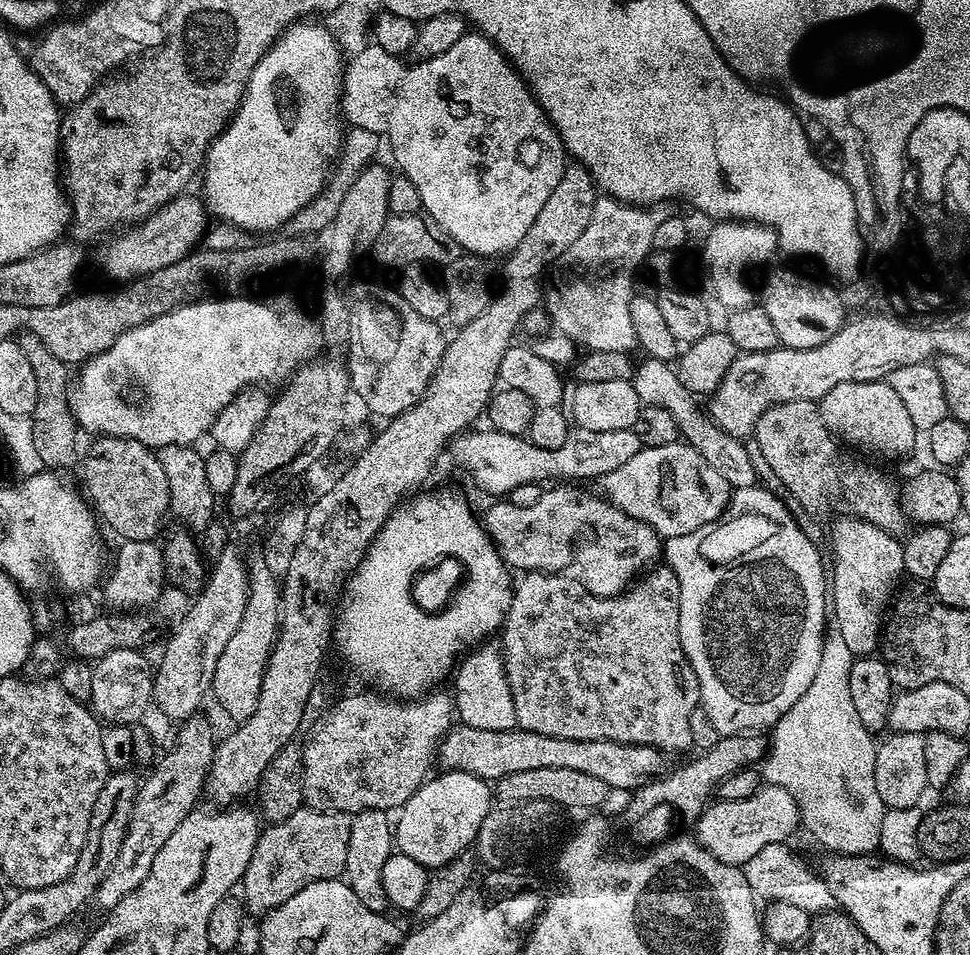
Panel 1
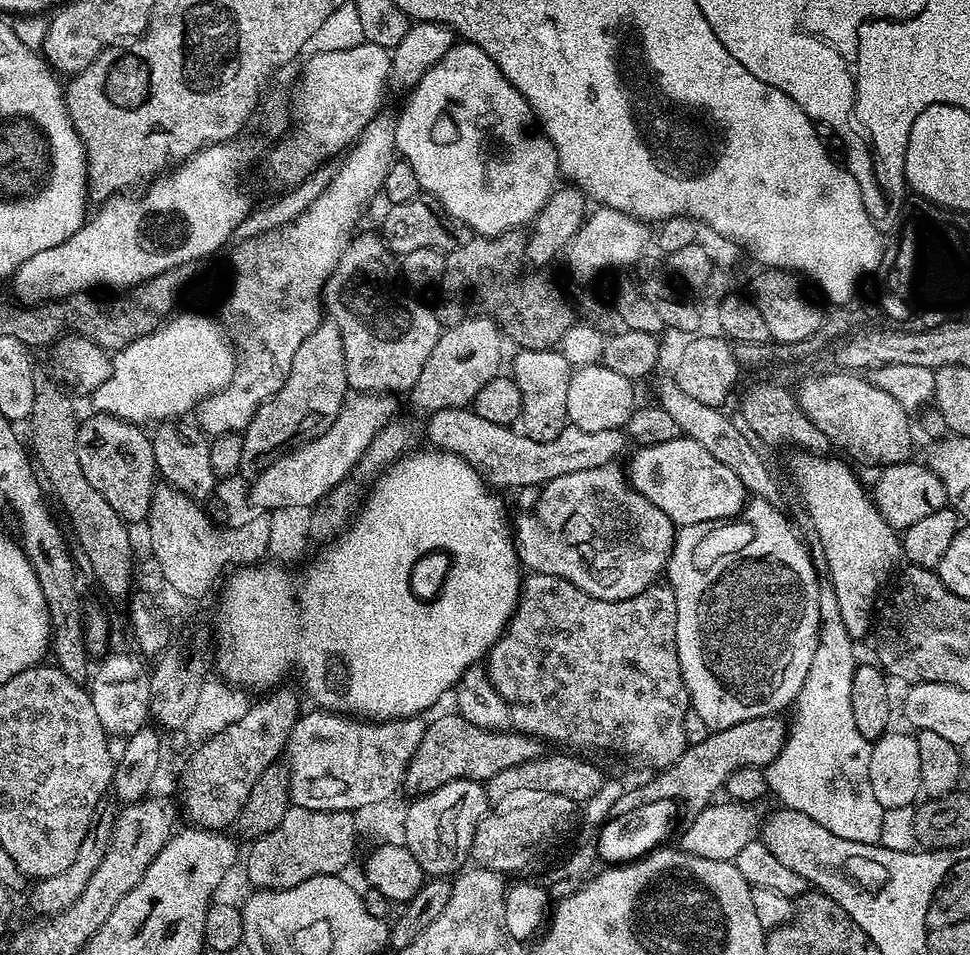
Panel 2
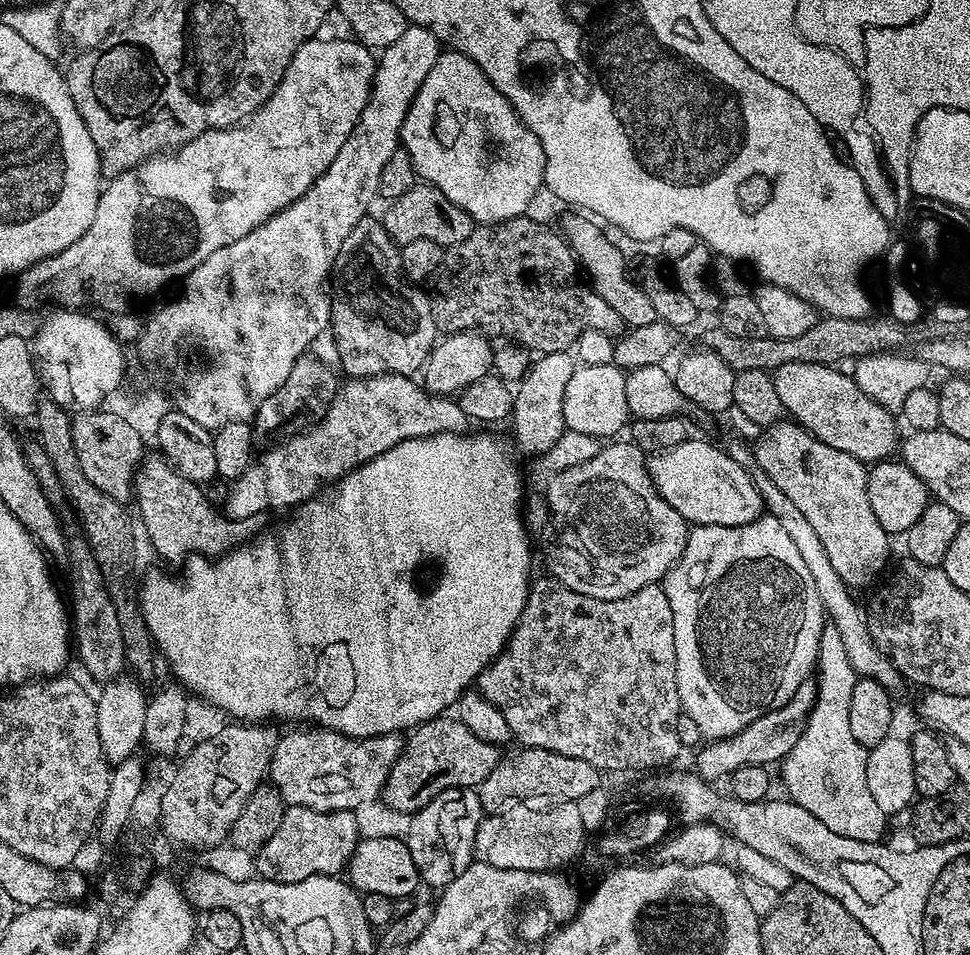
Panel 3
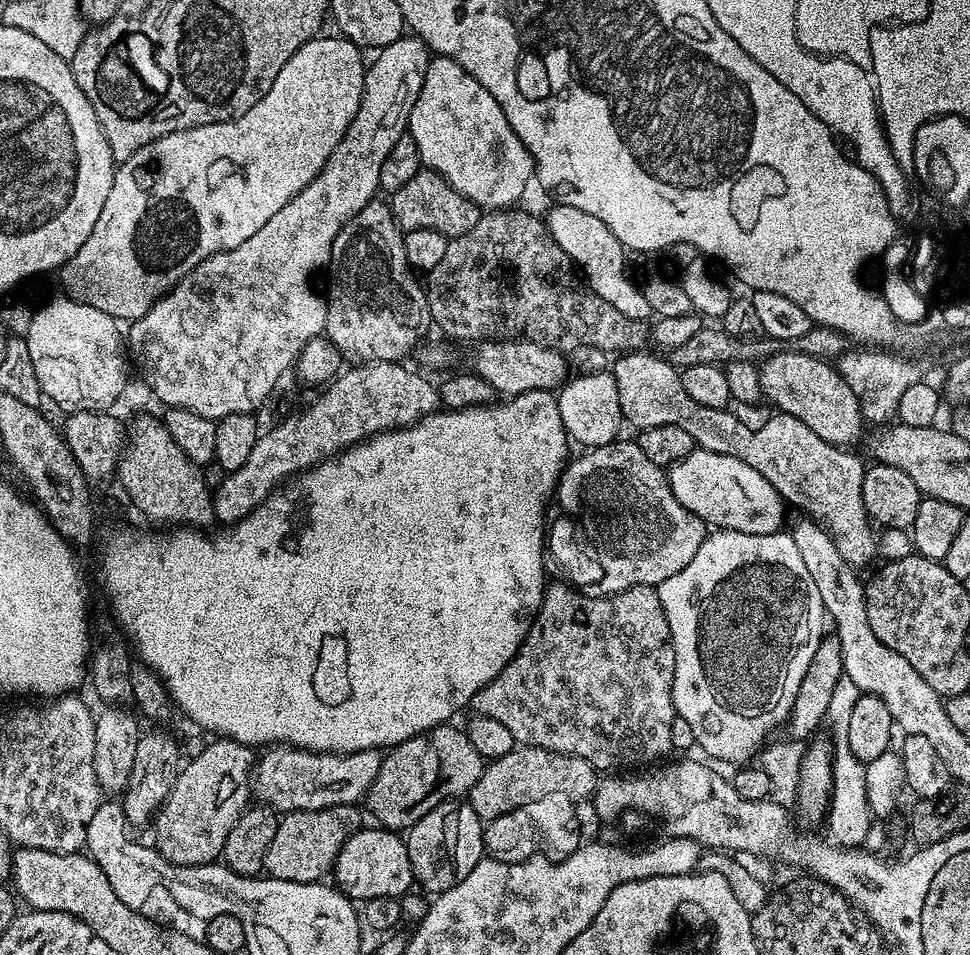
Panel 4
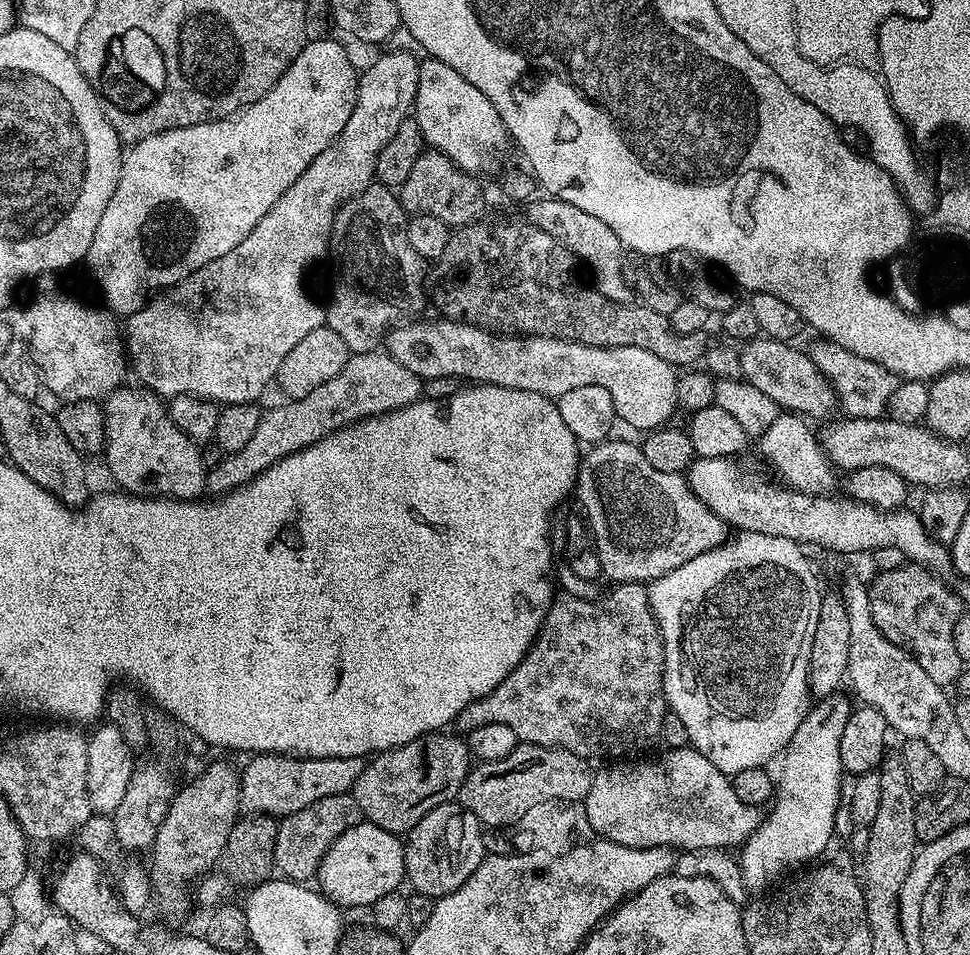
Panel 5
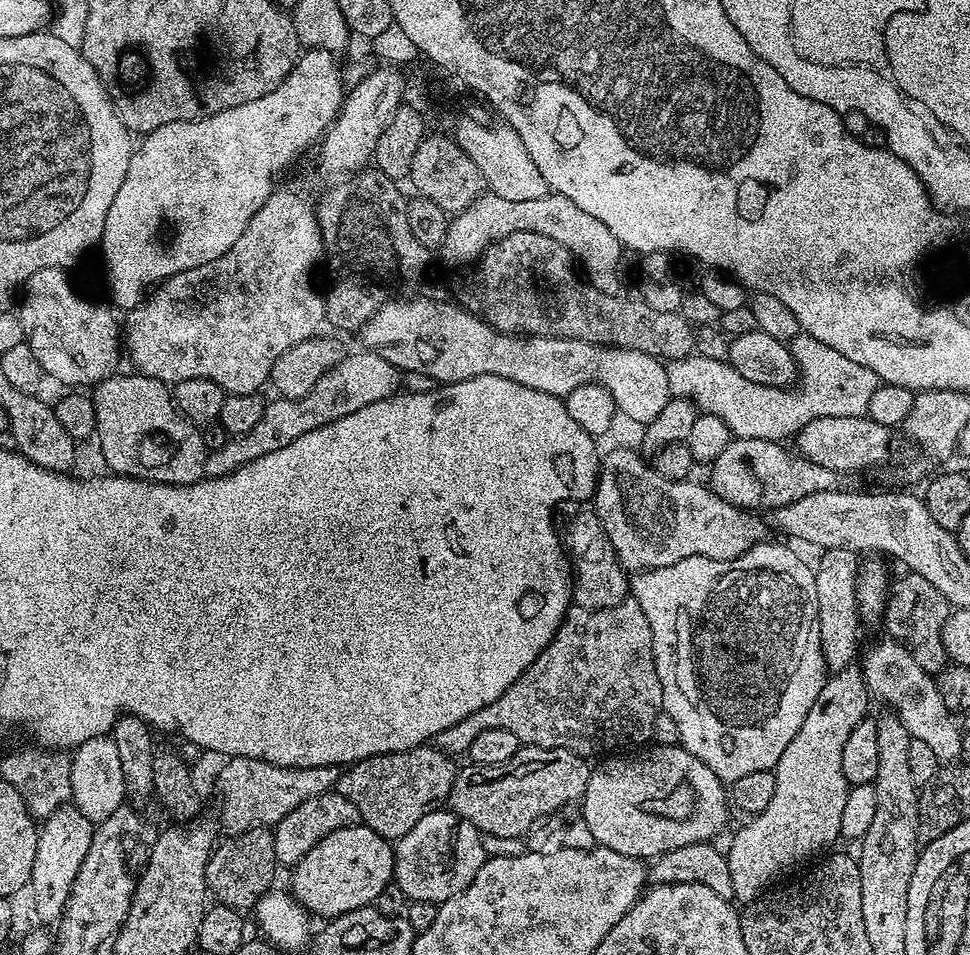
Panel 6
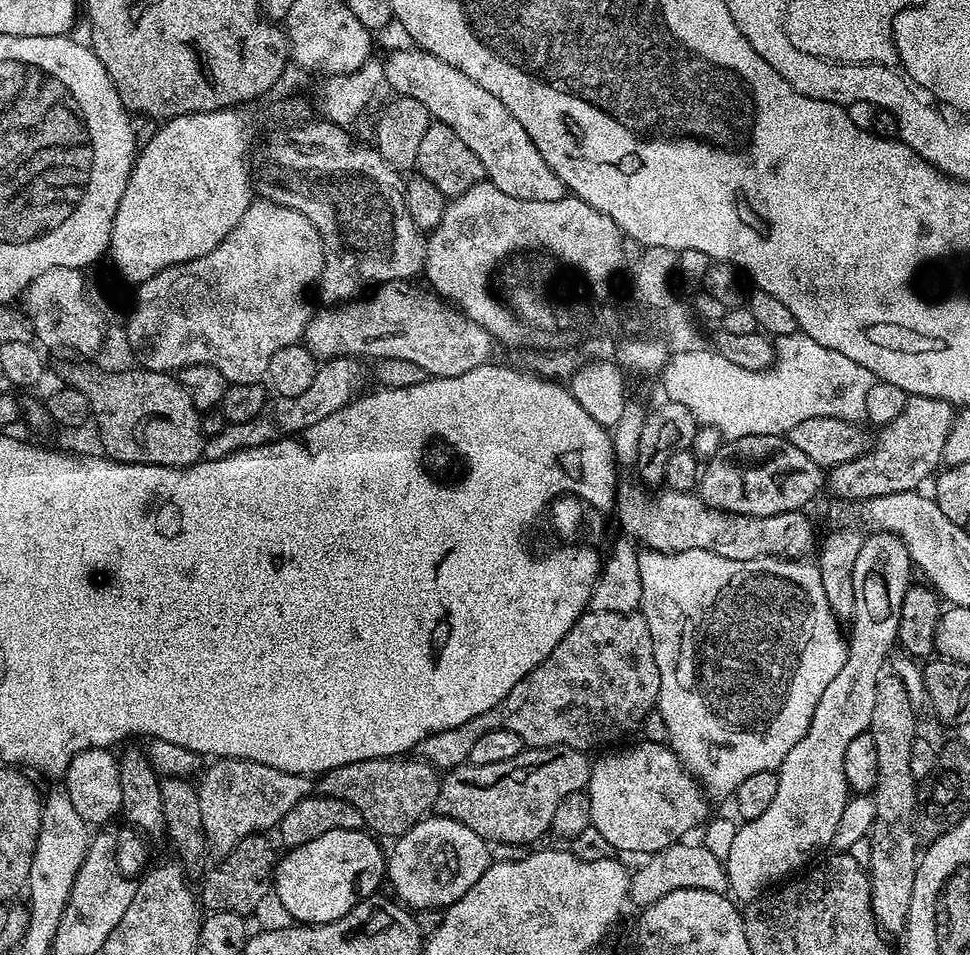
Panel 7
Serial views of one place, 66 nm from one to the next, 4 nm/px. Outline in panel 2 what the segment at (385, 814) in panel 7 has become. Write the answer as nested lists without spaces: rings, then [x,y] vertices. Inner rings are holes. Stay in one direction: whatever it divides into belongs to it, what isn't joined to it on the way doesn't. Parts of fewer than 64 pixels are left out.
[[[459,714],[452,716],[440,716],[433,724],[429,723],[424,730],[424,737],[406,770],[403,791],[409,792],[409,797],[425,796],[438,786],[446,786],[446,782],[455,780],[479,780],[487,782],[494,778],[494,774],[502,774],[502,770],[510,770],[510,766],[522,766],[524,762],[538,760],[545,755],[545,741],[536,740],[533,736],[527,736],[515,730],[506,732],[487,732],[482,730],[482,726],[474,726],[474,722],[466,722]]]

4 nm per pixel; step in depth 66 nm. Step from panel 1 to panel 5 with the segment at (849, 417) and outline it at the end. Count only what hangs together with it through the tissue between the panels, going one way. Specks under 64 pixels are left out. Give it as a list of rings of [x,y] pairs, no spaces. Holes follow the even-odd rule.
[[[765,336],[747,341],[740,350],[741,375],[756,390],[775,402],[783,411],[807,416],[809,419],[826,417],[837,407],[836,392],[818,370],[811,355],[796,348],[789,341],[770,339]]]

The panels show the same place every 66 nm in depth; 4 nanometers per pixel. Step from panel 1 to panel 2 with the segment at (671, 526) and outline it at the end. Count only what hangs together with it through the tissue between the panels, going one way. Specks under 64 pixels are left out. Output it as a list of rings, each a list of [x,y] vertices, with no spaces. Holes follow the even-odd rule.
[[[681,434],[674,438],[674,442],[662,442],[662,446],[637,447],[632,456],[632,465],[627,465],[626,475],[633,488],[641,492],[666,518],[670,518],[673,524],[683,526],[685,524],[697,524],[698,522],[727,522],[740,515],[750,494],[742,486],[738,474],[730,470],[730,466],[722,466],[706,446],[698,446],[689,436]]]

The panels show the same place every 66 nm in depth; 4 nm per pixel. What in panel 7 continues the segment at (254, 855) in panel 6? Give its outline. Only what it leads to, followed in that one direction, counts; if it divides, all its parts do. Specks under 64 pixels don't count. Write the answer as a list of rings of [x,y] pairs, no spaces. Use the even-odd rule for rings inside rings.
[[[253,834],[242,838],[242,842],[238,842],[238,846],[234,846],[234,850],[230,850],[227,856],[219,861],[217,868],[209,867],[207,869],[208,877],[204,880],[204,896],[202,892],[202,904],[205,909],[213,912],[233,912],[239,916],[246,917],[251,913],[255,913],[274,888],[274,877],[276,875],[276,865],[278,863],[278,852],[272,849],[272,844],[268,841],[269,837],[264,834]]]

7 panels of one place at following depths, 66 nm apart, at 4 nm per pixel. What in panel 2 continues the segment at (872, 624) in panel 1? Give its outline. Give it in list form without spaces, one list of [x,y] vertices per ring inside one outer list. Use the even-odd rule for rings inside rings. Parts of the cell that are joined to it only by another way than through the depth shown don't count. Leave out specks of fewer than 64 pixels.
[[[803,450],[795,453],[792,460],[792,476],[796,479],[796,488],[804,499],[804,508],[808,511],[808,520],[816,531],[816,540],[820,543],[820,552],[828,563],[826,575],[833,582],[838,600],[838,608],[844,621],[844,626],[853,640],[864,637],[872,628],[874,611],[890,577],[897,571],[896,563],[902,560],[902,540],[895,528],[887,524],[886,518],[879,513],[873,504],[869,489],[860,485],[853,465],[847,459],[835,460],[829,454],[817,454]]]

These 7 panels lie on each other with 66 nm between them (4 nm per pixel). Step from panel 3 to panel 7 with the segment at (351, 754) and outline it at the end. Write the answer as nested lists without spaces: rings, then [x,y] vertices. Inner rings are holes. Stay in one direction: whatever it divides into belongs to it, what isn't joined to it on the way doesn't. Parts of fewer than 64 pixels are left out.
[[[227,758],[217,759],[212,762],[208,769],[203,769],[204,777],[198,780],[198,787],[196,793],[198,794],[198,802],[202,806],[202,826],[204,827],[204,839],[207,847],[212,848],[217,852],[217,857],[223,858],[227,856],[230,850],[234,850],[234,846],[238,846],[238,842],[242,842],[242,838],[251,836],[253,834],[264,834],[269,830],[267,828],[275,829],[282,818],[286,818],[286,814],[290,814],[290,810],[299,800],[304,800],[313,791],[314,784],[307,776],[299,776],[298,774],[290,774],[282,770],[274,770],[274,766],[262,766],[262,762],[250,762],[249,760],[229,760]]]

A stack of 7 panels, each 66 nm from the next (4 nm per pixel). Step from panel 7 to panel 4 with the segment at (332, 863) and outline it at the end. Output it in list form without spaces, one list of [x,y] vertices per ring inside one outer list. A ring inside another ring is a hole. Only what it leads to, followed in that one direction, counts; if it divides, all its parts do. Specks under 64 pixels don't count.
[[[361,826],[338,850],[334,865],[335,887],[349,900],[365,902],[370,899],[405,896],[414,884],[410,854],[403,835],[379,826]]]

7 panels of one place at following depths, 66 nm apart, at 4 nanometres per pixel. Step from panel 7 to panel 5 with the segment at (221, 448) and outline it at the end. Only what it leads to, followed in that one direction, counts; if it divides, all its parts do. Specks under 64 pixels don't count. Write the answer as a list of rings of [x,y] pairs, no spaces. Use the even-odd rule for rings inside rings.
[[[377,350],[375,352],[357,352],[349,355],[348,361],[342,370],[328,382],[323,382],[316,390],[307,394],[301,400],[283,402],[277,408],[272,408],[261,415],[258,422],[258,430],[254,430],[254,435],[250,438],[247,446],[242,446],[242,450],[229,452],[225,455],[218,466],[207,471],[207,491],[212,494],[223,494],[233,492],[235,488],[241,488],[243,484],[248,484],[262,470],[274,466],[282,458],[286,458],[295,452],[301,452],[306,446],[316,444],[322,438],[334,434],[339,428],[347,428],[348,425],[356,423],[357,420],[367,420],[369,416],[381,416],[384,412],[393,412],[399,408],[405,408],[408,404],[413,404],[415,400],[421,399],[422,380],[415,376],[402,362],[388,355],[387,351]]]

